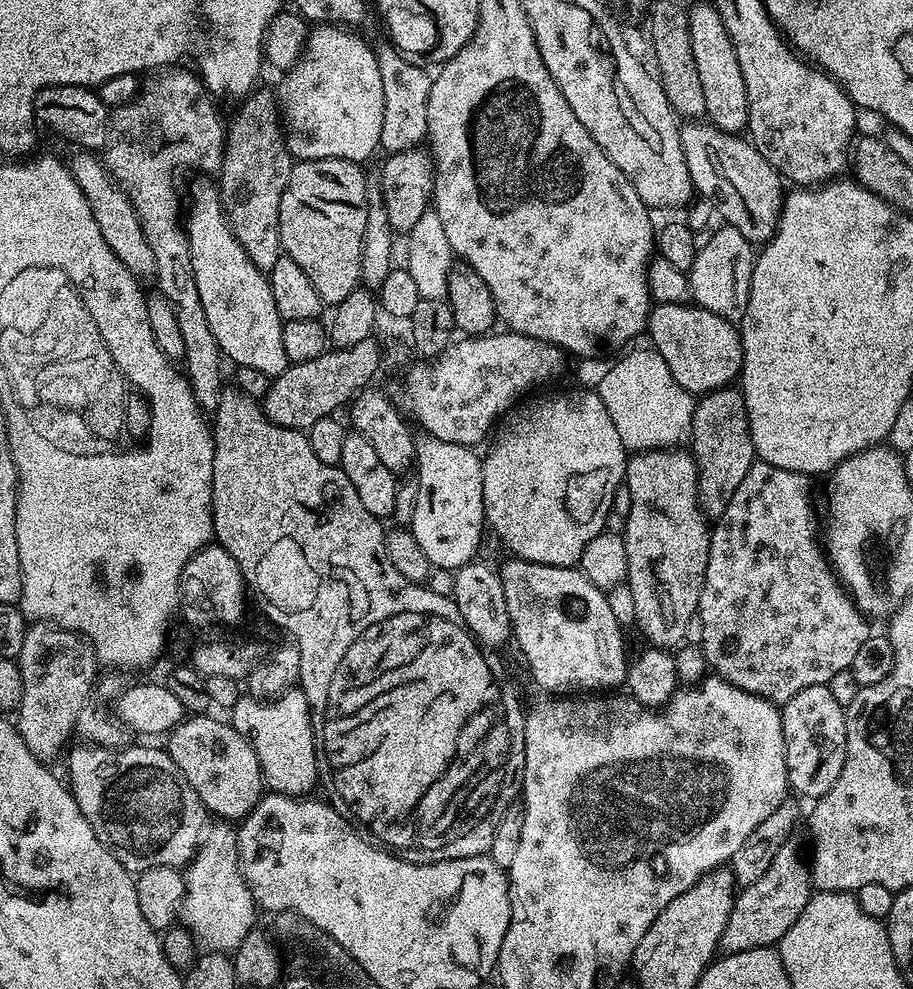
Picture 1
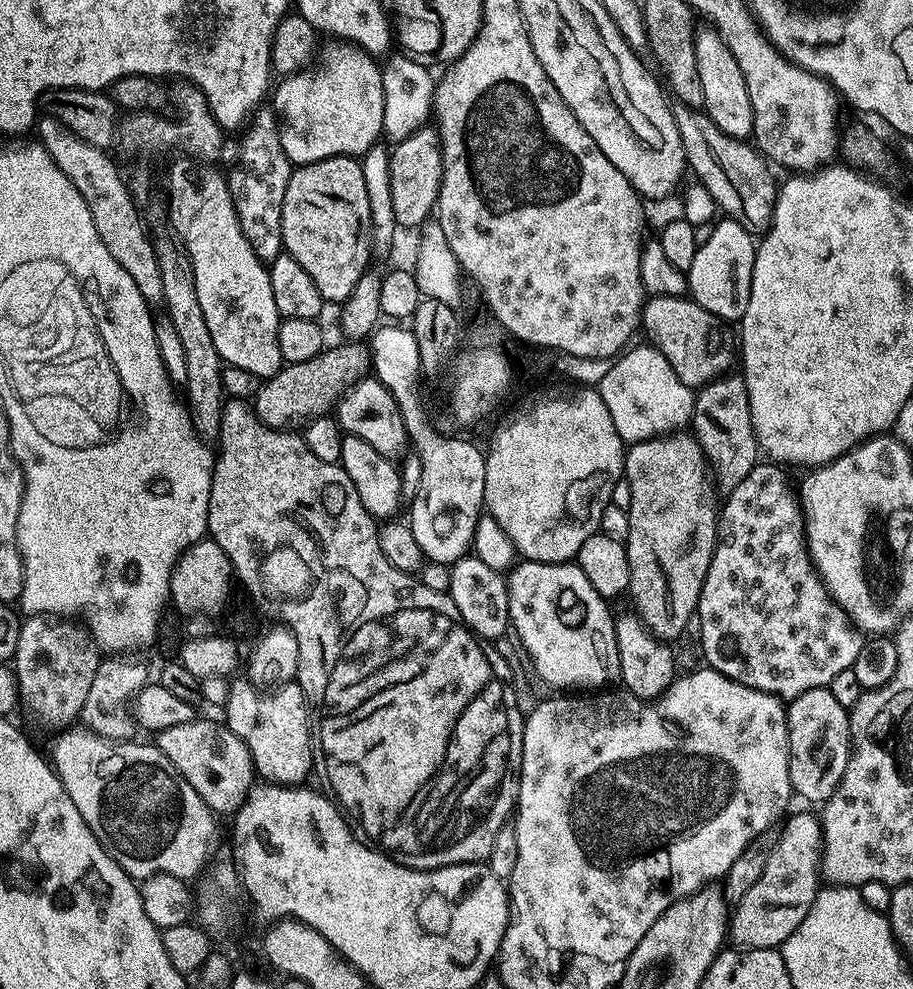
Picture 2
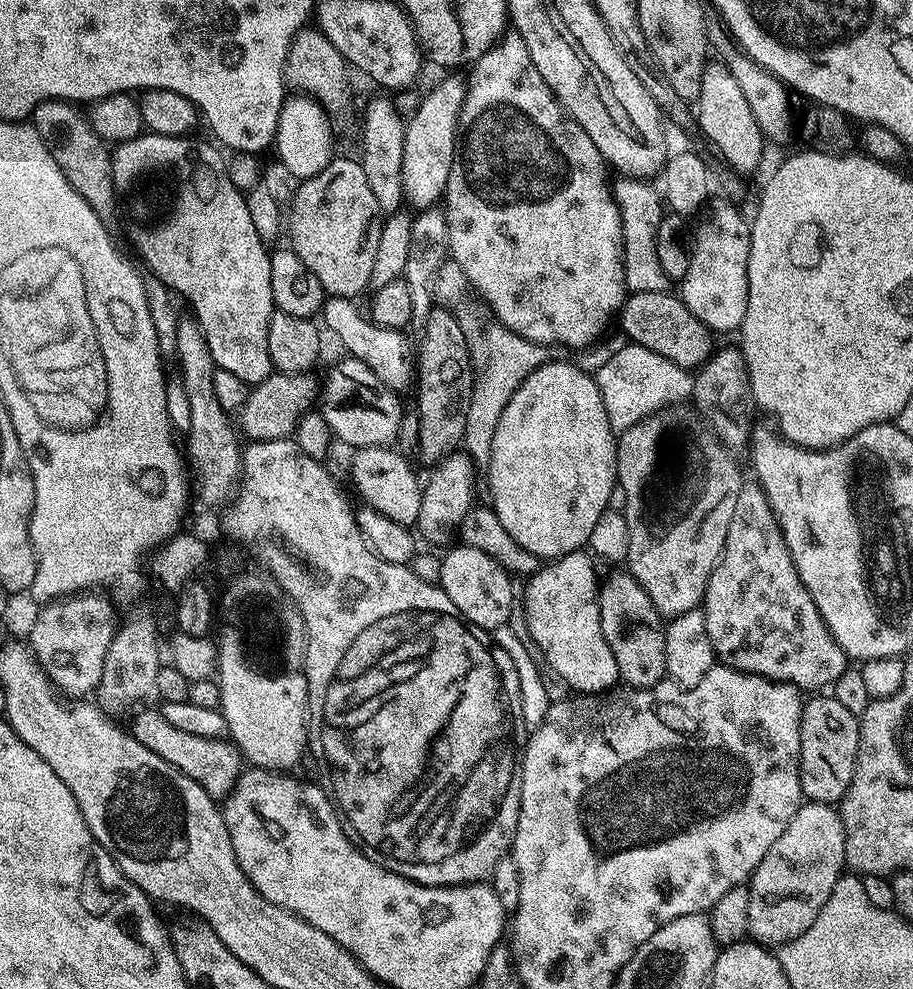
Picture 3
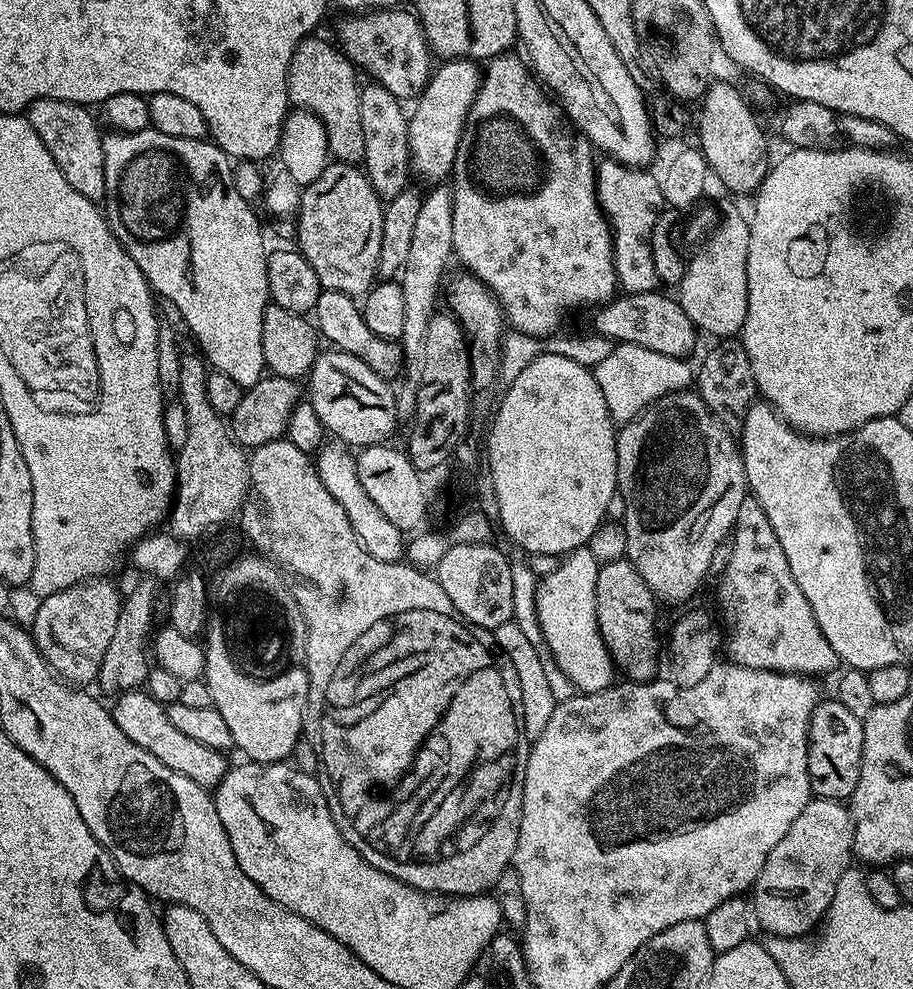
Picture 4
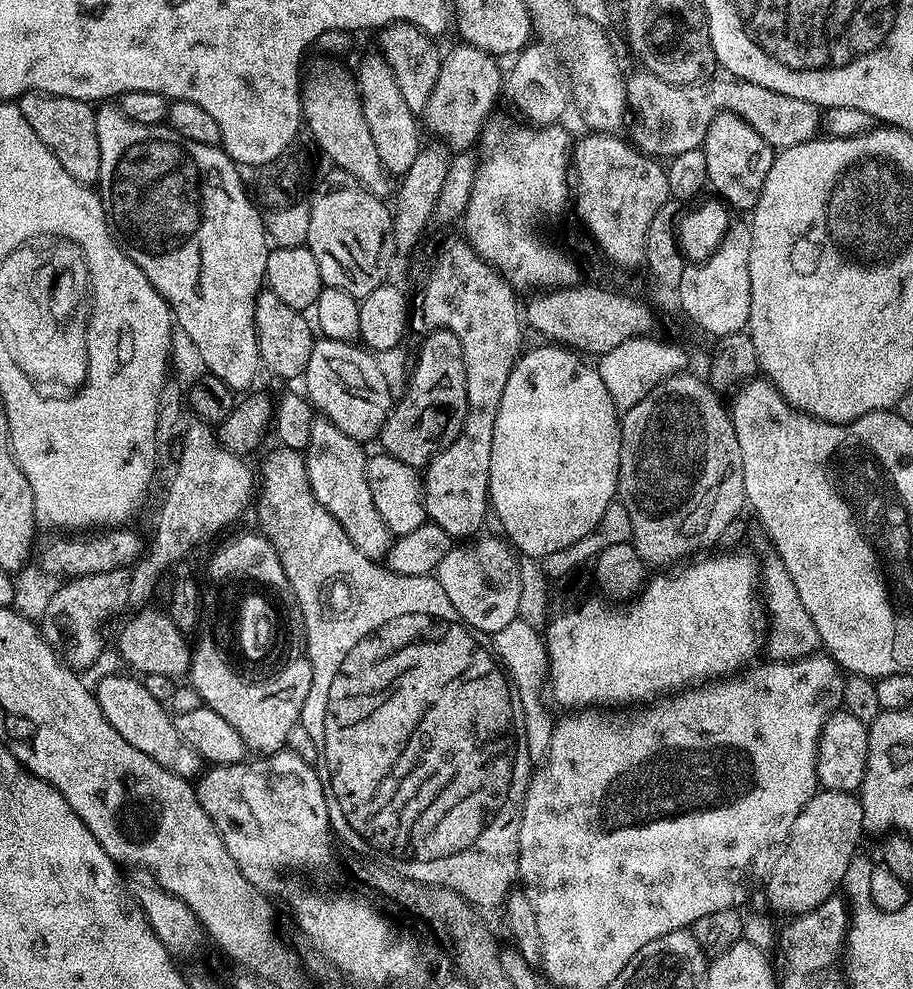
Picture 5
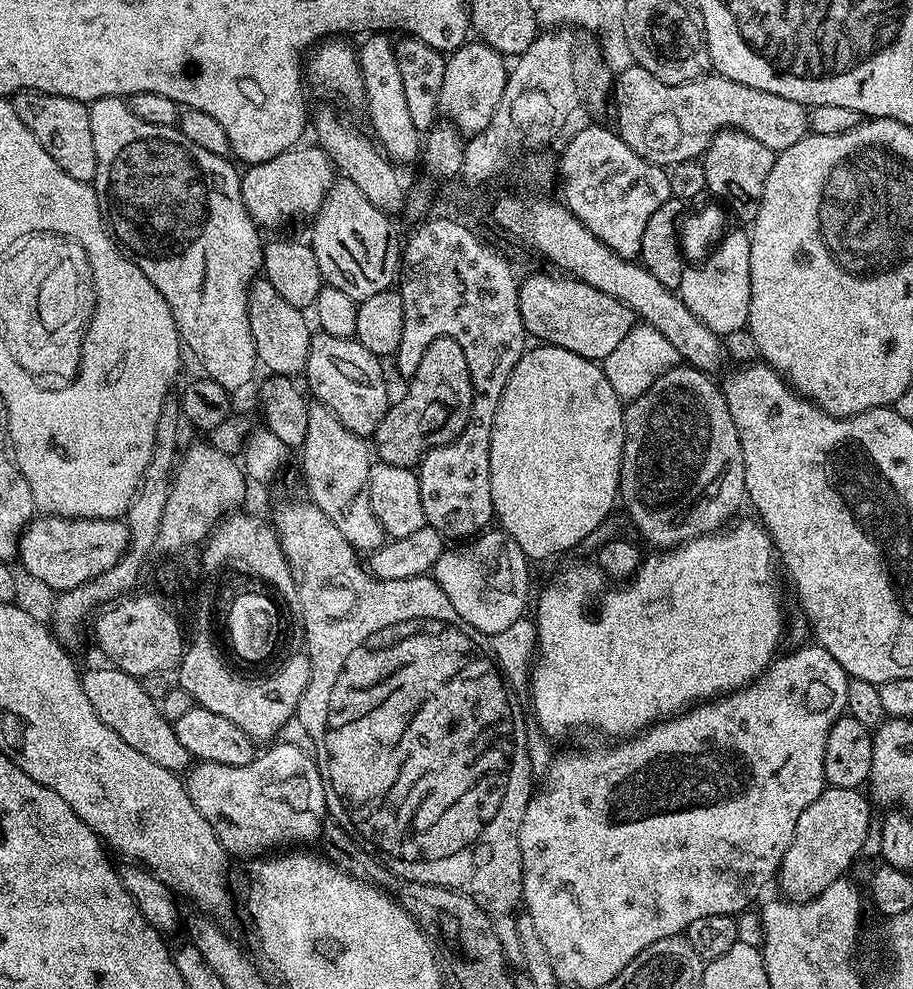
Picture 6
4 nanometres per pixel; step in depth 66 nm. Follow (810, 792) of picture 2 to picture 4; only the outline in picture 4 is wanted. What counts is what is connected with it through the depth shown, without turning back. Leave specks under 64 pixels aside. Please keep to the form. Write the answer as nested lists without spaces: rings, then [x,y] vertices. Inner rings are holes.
[[[824,698],[817,704],[808,727],[808,777],[813,797],[844,802],[854,794],[862,766],[863,733],[864,722],[854,718],[842,702]]]

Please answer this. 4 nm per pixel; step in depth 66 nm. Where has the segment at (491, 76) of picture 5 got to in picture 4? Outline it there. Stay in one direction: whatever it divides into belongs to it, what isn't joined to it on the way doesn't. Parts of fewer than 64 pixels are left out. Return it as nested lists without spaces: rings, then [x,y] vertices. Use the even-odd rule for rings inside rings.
[[[444,60],[441,65],[440,69],[437,67],[431,73],[431,79],[415,101],[416,109],[413,112],[411,109],[408,116],[408,137],[410,138],[410,154],[412,155],[411,171],[415,175],[417,172],[424,180],[432,180],[431,182],[444,182],[452,175],[452,167],[456,161],[460,139],[464,133],[464,123],[468,121],[468,115],[480,89],[482,79],[482,72],[477,61]]]

